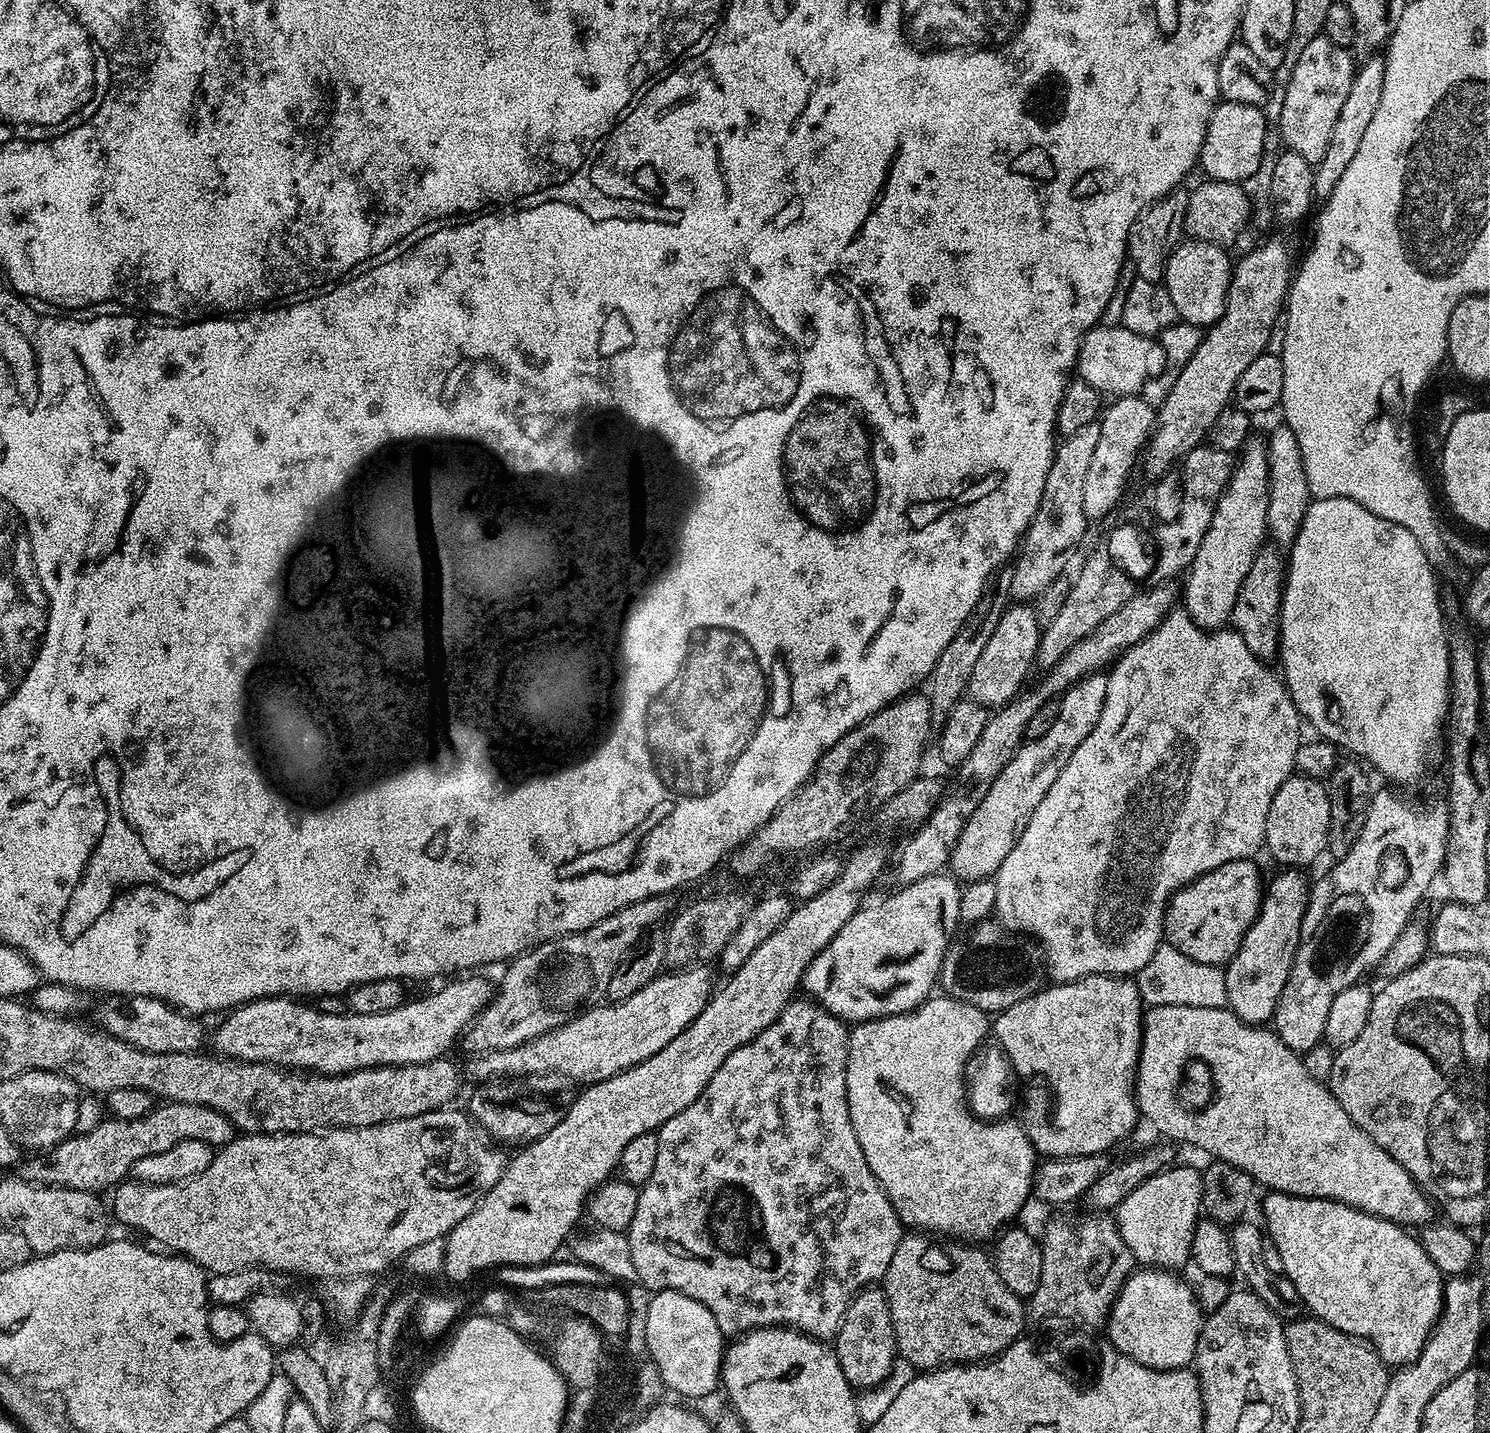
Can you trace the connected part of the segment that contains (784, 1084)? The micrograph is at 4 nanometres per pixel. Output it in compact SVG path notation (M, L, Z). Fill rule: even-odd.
M793 998L784 1007L780 1017L770 1026L766 1026L766 1030L762 1030L762 1034L758 1034L758 1038L746 1042L746 1046L738 1046L738 1050L734 1050L734 1054L730 1054L730 1058L726 1058L726 1062L722 1062L722 1066L718 1066L714 1078L710 1078L710 1082L706 1082L706 1090L702 1090L702 1094L698 1094L698 1098L694 1098L694 1102L690 1102L690 1106L686 1106L686 1110L682 1110L682 1114L674 1114L674 1118L666 1121L656 1132L656 1137L658 1138L658 1158L654 1162L654 1174L650 1174L648 1181L640 1188L638 1207L634 1210L634 1222L630 1222L626 1233L631 1257L634 1260L634 1268L637 1270L637 1281L640 1284L644 1283L649 1288L649 1293L652 1294L665 1292L669 1288L694 1298L694 1302L702 1302L702 1306L706 1306L706 1310L710 1310L710 1314L714 1314L714 1322L718 1322L720 1331L728 1338L735 1338L743 1333L753 1332L755 1328L774 1328L777 1326L794 1328L817 1338L835 1337L850 1301L863 1288L883 1281L886 1274L886 1266L890 1266L890 1258L894 1258L894 1250L898 1250L900 1239L906 1235L905 1225L901 1224L898 1214L894 1210L890 1198L885 1194L884 1188L878 1182L878 1178L874 1178L874 1174L866 1162L866 1154L862 1154L862 1146L858 1146L858 1138L854 1134L854 1126L850 1122L848 1091L846 1090L849 1029L846 1027L845 1021L838 1019L834 1014L830 1014L826 1009L821 1008L815 1000L811 998L800 999Z

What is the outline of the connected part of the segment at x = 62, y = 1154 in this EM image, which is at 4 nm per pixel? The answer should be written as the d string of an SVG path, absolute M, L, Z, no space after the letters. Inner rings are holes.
M164 1102L153 1107L143 1118L106 1118L94 1126L94 1130L76 1132L53 1148L29 1155L32 1157L24 1165L19 1165L18 1176L32 1184L48 1184L51 1188L73 1188L100 1194L103 1188L115 1189L131 1173L138 1158L162 1154L162 1150L170 1150L170 1146L178 1146L178 1142L191 1140L206 1142L212 1149L219 1150L236 1139L237 1135L238 1130L230 1118L226 1118L226 1114L218 1114L218 1110L210 1110L210 1106L194 1106L194 1102Z

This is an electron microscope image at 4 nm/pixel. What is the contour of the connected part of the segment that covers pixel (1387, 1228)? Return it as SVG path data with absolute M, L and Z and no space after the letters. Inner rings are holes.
M1269 1191L1267 1195L1268 1197L1264 1200L1262 1228L1271 1247L1272 1244L1276 1247L1276 1256L1280 1259L1279 1271L1288 1276L1290 1282L1294 1282L1305 1309L1315 1319L1324 1320L1330 1326L1364 1341L1365 1344L1370 1344L1372 1349L1380 1355L1380 1359L1389 1366L1403 1366L1416 1360L1418 1354L1422 1354L1422 1346L1426 1346L1428 1337L1432 1335L1432 1327L1440 1321L1440 1312L1444 1308L1444 1286L1446 1283L1445 1277L1438 1270L1438 1266L1434 1266L1434 1262L1430 1262L1430 1254L1426 1254L1426 1250L1422 1250L1419 1239L1413 1233L1411 1236L1408 1233L1411 1231L1407 1227L1395 1224L1393 1220L1383 1220L1370 1215L1369 1212L1346 1206L1337 1200L1312 1200L1308 1196L1295 1196L1294 1194L1273 1191Z

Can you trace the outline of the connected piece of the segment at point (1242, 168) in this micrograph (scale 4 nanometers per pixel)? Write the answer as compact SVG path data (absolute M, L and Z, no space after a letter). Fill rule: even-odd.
M1229 100L1217 103L1206 126L1206 138L1202 142L1198 161L1199 171L1204 171L1203 175L1210 180L1235 184L1248 182L1259 170L1260 163L1266 159L1264 139L1268 125L1268 117L1263 107L1255 108Z

